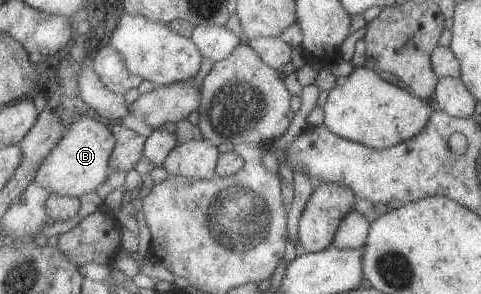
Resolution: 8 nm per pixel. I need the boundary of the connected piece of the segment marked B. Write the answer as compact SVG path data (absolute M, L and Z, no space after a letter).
M91 115L79 116L68 122L65 137L41 164L35 182L63 197L81 198L83 194L91 194L105 183L111 173L111 156L116 142L111 127Z

